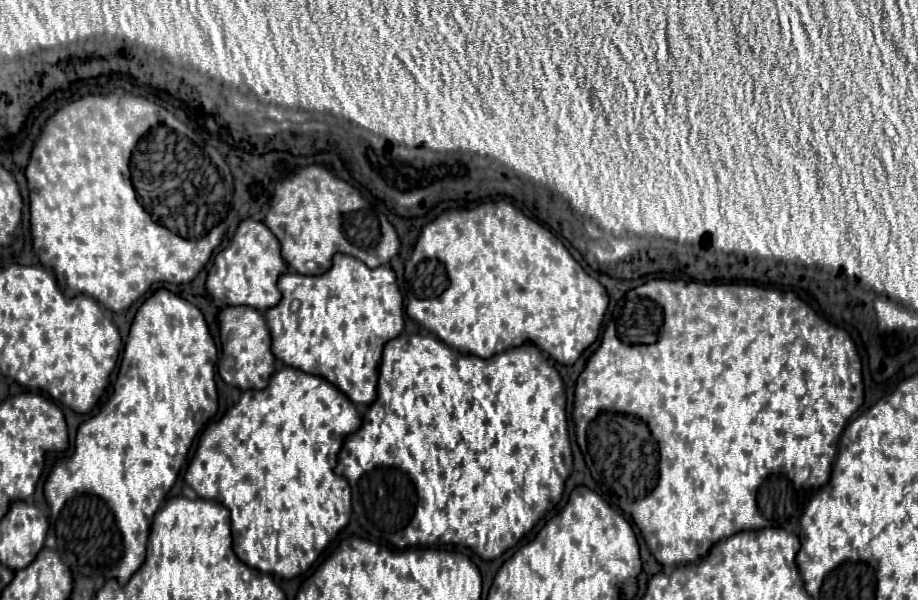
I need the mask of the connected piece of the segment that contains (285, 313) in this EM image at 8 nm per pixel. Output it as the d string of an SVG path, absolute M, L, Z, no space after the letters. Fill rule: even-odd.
M336 255L334 257L334 263L330 267L330 271L326 271L324 275L298 275L298 273L286 273L280 277L278 281L278 289L282 293L282 301L268 309L266 311L266 321L268 321L268 327L270 327L270 333L272 333L272 353L276 359L280 359L284 365L288 367L296 367L304 373L310 373L310 375L316 375L316 377L324 377L326 381L330 381L334 387L338 387L344 395L348 395L348 399L356 405L372 405L376 401L376 385L378 385L378 373L380 373L380 359L382 359L382 349L384 349L384 343L396 339L402 329L404 329L404 313L402 313L402 305L404 305L404 299L400 295L400 289L396 285L396 275L394 271L390 269L390 265L382 265L378 269L368 269L362 261L350 257L350 255Z

